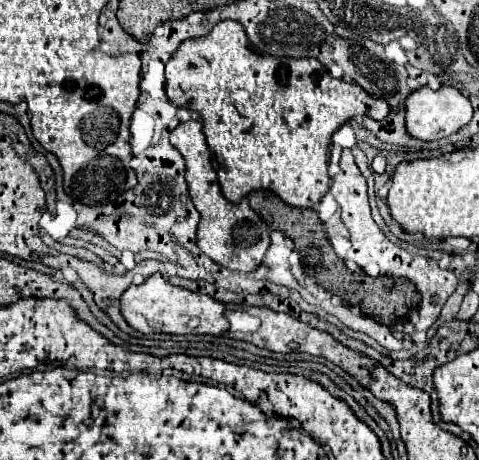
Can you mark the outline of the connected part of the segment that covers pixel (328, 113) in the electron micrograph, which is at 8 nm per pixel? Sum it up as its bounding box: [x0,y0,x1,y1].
[165,20,389,208]

